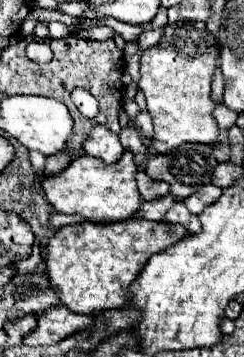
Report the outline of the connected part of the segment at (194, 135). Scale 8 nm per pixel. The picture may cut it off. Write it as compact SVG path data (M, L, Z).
M205 22L167 24L161 42L141 54L141 78L137 80L137 88L145 94L147 110L155 126L153 146L159 154L167 154L185 142L217 142L219 128L211 114L215 108L211 102L211 76L215 66L215 38Z

